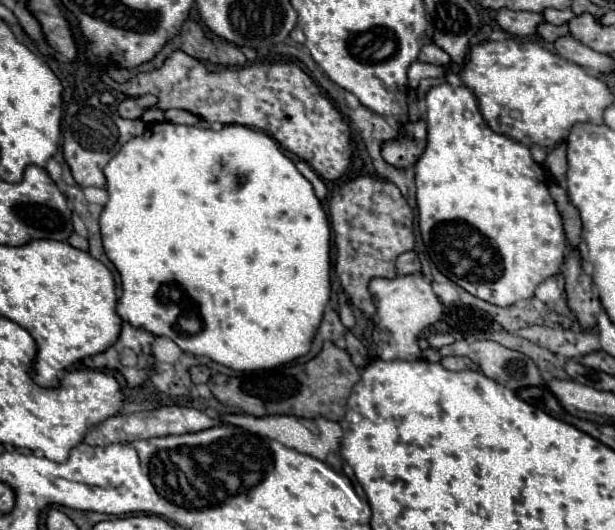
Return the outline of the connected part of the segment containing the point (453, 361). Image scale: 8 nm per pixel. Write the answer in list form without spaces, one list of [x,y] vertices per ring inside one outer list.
[[[446,356],[446,358],[440,360],[440,364],[442,364],[446,370],[466,370],[466,368],[476,370],[476,368],[478,368],[470,358],[460,358],[460,356]]]

